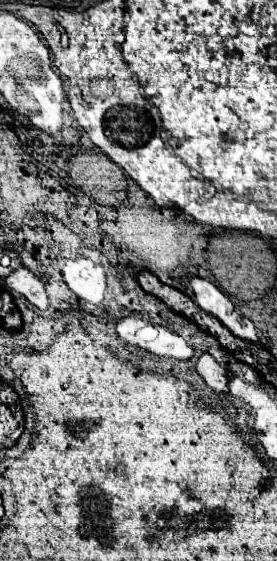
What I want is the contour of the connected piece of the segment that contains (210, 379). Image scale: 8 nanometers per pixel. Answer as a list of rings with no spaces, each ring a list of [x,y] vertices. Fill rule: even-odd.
[[[202,354],[198,358],[198,364],[196,364],[196,372],[202,376],[202,380],[206,382],[208,388],[212,388],[214,392],[228,392],[228,380],[230,380],[230,374],[228,370],[224,370],[210,354]]]

